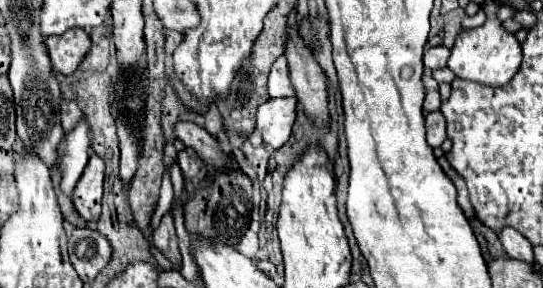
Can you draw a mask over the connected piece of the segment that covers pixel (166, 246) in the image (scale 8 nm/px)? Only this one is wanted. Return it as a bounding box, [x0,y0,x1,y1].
[151,214,181,266]

